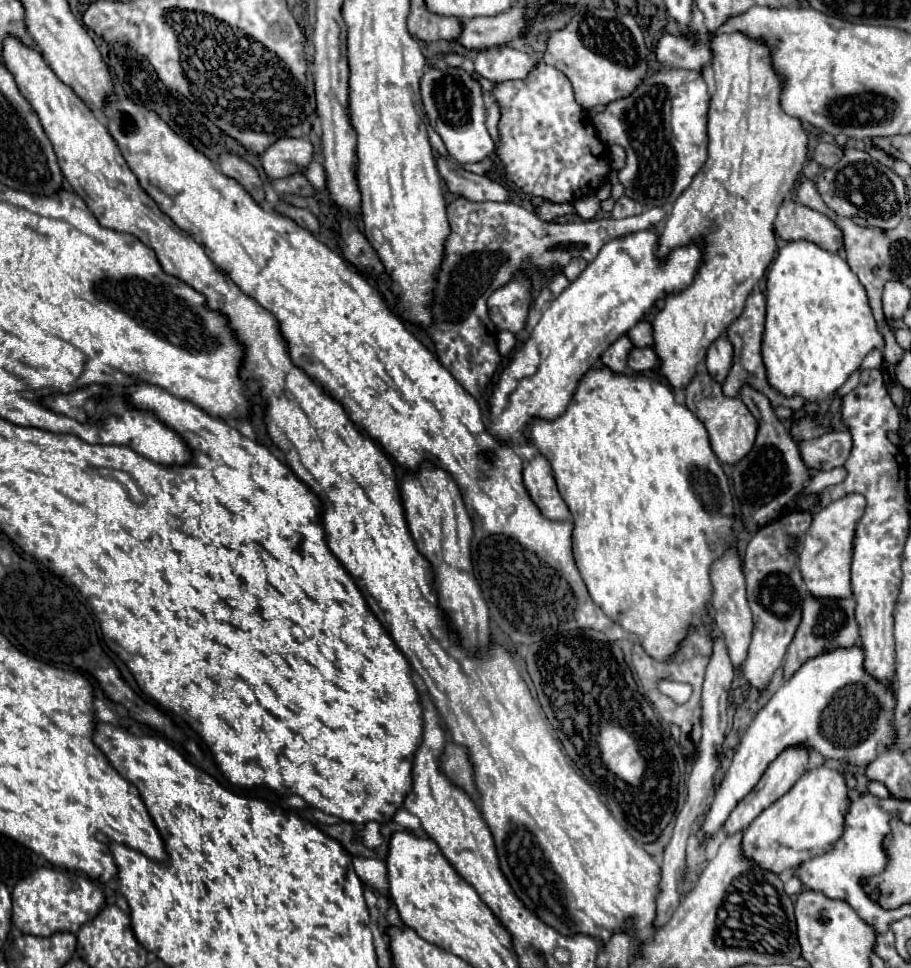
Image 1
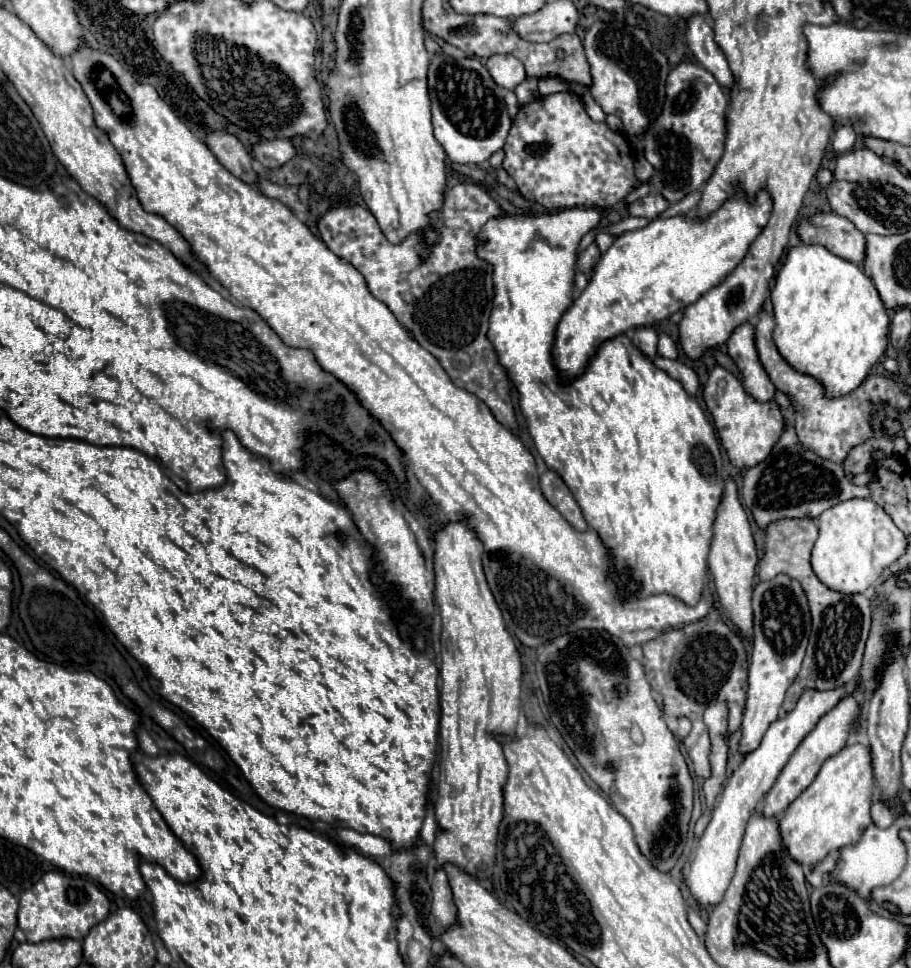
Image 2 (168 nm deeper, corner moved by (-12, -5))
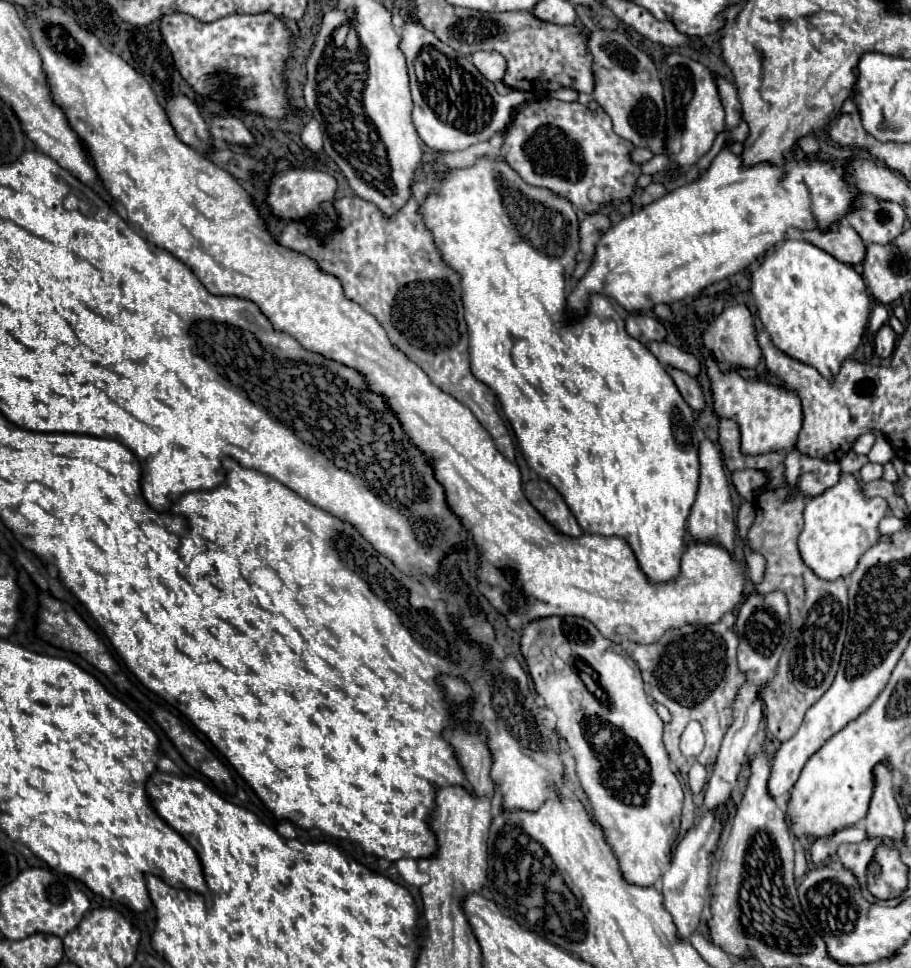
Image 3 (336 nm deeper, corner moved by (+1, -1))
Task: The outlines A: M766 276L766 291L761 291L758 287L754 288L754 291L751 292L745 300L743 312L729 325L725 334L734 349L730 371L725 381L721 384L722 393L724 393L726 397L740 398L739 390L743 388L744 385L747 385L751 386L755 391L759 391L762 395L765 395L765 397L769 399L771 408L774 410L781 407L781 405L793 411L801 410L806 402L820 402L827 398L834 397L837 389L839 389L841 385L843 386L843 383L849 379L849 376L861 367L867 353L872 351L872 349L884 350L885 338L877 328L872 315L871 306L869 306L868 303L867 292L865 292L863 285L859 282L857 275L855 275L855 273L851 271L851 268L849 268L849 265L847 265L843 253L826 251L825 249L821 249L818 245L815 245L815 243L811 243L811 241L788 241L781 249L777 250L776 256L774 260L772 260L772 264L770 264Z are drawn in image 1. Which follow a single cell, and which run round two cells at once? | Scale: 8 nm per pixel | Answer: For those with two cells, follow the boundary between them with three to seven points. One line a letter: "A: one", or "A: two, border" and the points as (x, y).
A: two, border (764, 291), (765, 318), (761, 360), (767, 383), (785, 396), (798, 395), (806, 401)

